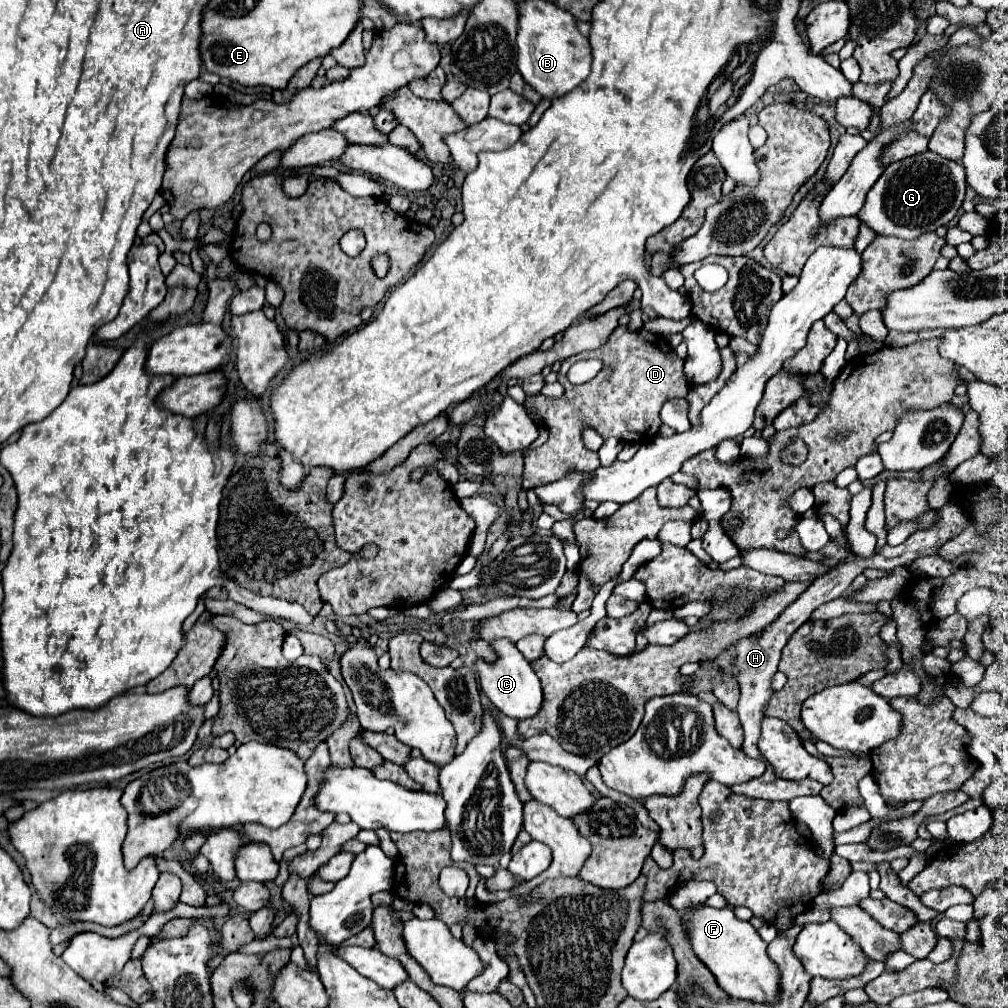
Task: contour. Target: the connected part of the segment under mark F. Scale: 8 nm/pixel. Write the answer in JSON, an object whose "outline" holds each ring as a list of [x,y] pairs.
{"outline":[[[709,905],[687,907],[681,913],[683,927],[687,929],[691,949],[715,975],[719,987],[733,999],[747,999],[757,1003],[777,1001],[779,995],[779,971],[767,957],[767,943],[759,937],[757,929],[749,921],[735,917],[731,907],[715,909]]]}

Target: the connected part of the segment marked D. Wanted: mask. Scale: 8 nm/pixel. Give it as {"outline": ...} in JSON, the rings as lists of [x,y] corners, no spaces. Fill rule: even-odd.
{"outline":[[[619,325],[611,337],[607,339],[607,343],[603,343],[603,347],[599,347],[597,351],[587,351],[579,353],[579,355],[571,356],[561,365],[559,371],[559,383],[565,387],[565,395],[559,399],[551,399],[545,395],[535,395],[525,399],[524,407],[530,415],[533,413],[539,415],[539,425],[543,425],[549,431],[549,439],[547,443],[543,443],[541,447],[527,447],[523,449],[523,459],[525,459],[525,473],[523,473],[523,487],[531,489],[537,485],[545,485],[545,483],[553,483],[563,479],[565,475],[569,475],[571,471],[575,473],[589,473],[595,471],[595,467],[599,467],[599,457],[597,453],[589,451],[583,441],[581,441],[581,431],[585,425],[593,427],[597,433],[601,433],[601,437],[617,437],[623,439],[625,443],[649,443],[659,427],[661,427],[661,419],[659,419],[659,409],[667,399],[673,397],[685,397],[687,395],[687,381],[685,381],[685,373],[683,373],[683,359],[679,359],[675,355],[675,351],[669,347],[669,343],[649,331],[637,331],[637,333],[629,333],[627,327]],[[589,357],[597,357],[603,361],[603,369],[587,383],[583,385],[573,385],[567,379],[567,371],[573,363]]]}

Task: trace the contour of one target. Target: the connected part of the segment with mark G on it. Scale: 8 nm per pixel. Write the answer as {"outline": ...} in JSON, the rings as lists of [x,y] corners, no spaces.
{"outline":[[[925,151],[885,167],[879,181],[869,189],[863,209],[857,213],[875,233],[915,239],[927,231],[947,225],[959,211],[965,197],[965,171],[961,163]]]}

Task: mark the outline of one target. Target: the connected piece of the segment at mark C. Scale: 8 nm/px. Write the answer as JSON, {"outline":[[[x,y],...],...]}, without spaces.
{"outline":[[[497,639],[495,643],[489,643],[489,645],[497,653],[497,659],[493,663],[485,659],[477,659],[473,665],[479,675],[479,685],[483,695],[509,717],[515,717],[515,719],[533,717],[541,709],[541,701],[543,701],[539,677],[531,669],[529,661],[519,653],[519,649],[509,639]]]}

